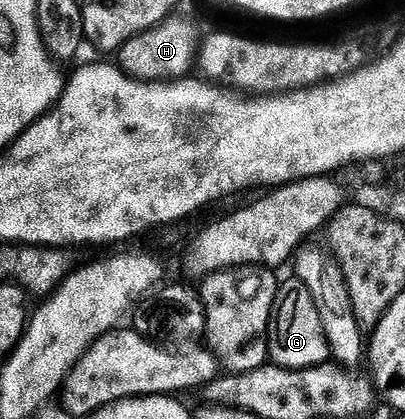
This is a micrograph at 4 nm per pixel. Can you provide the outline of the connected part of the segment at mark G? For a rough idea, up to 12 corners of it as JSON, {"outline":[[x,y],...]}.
{"outline":[[296,277],[277,288],[269,359],[330,362],[321,309]]}

